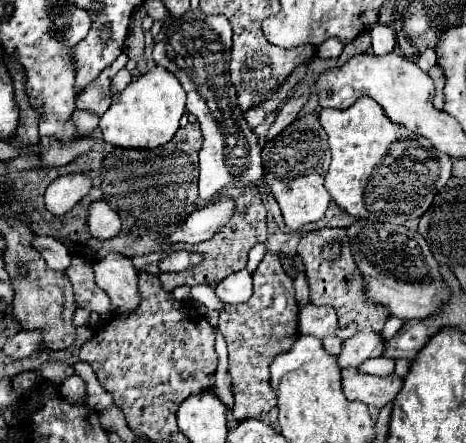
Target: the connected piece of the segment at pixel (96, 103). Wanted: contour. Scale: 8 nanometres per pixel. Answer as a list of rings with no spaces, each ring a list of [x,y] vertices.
[[[122,53],[110,67],[106,67],[80,95],[78,95],[78,109],[86,109],[92,111],[96,115],[104,115],[104,111],[110,107],[112,103],[112,91],[110,91],[110,83],[112,77],[126,65],[128,57],[126,53]]]

